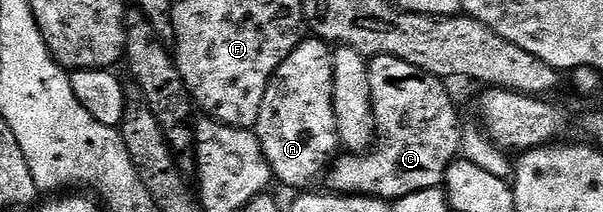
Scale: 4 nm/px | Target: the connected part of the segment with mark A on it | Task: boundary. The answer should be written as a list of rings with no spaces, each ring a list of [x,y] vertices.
[[[303,39],[288,59],[280,63],[266,88],[256,132],[271,174],[298,189],[294,191],[313,186],[310,184],[327,172],[339,152],[333,82],[334,54],[331,46],[321,39]]]

